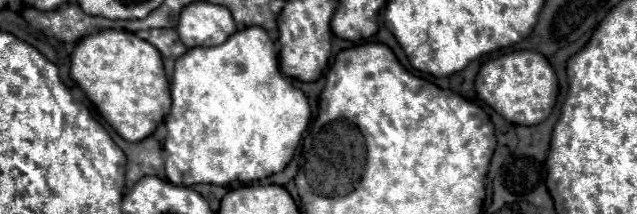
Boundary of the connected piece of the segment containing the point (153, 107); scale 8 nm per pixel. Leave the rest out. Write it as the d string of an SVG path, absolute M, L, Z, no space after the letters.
M101 30L97 34L89 34L83 40L77 42L73 54L71 54L71 78L81 86L81 90L87 94L87 98L97 106L99 114L107 120L111 128L117 130L121 138L127 142L139 142L153 134L157 124L165 120L171 108L171 92L169 82L163 72L161 54L153 44L141 40L133 32L127 30Z

